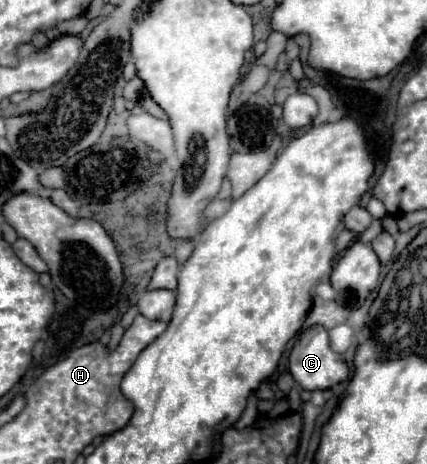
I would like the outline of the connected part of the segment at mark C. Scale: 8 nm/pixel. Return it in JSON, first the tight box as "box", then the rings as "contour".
{"box":[289,325,349,391],"contour":[[[313,325],[305,331],[301,331],[301,337],[295,341],[293,351],[289,355],[289,369],[293,379],[307,391],[315,391],[315,389],[329,389],[341,381],[345,381],[349,377],[349,367],[347,363],[341,359],[339,353],[335,353],[329,347],[329,335],[327,329],[321,325]]]}

